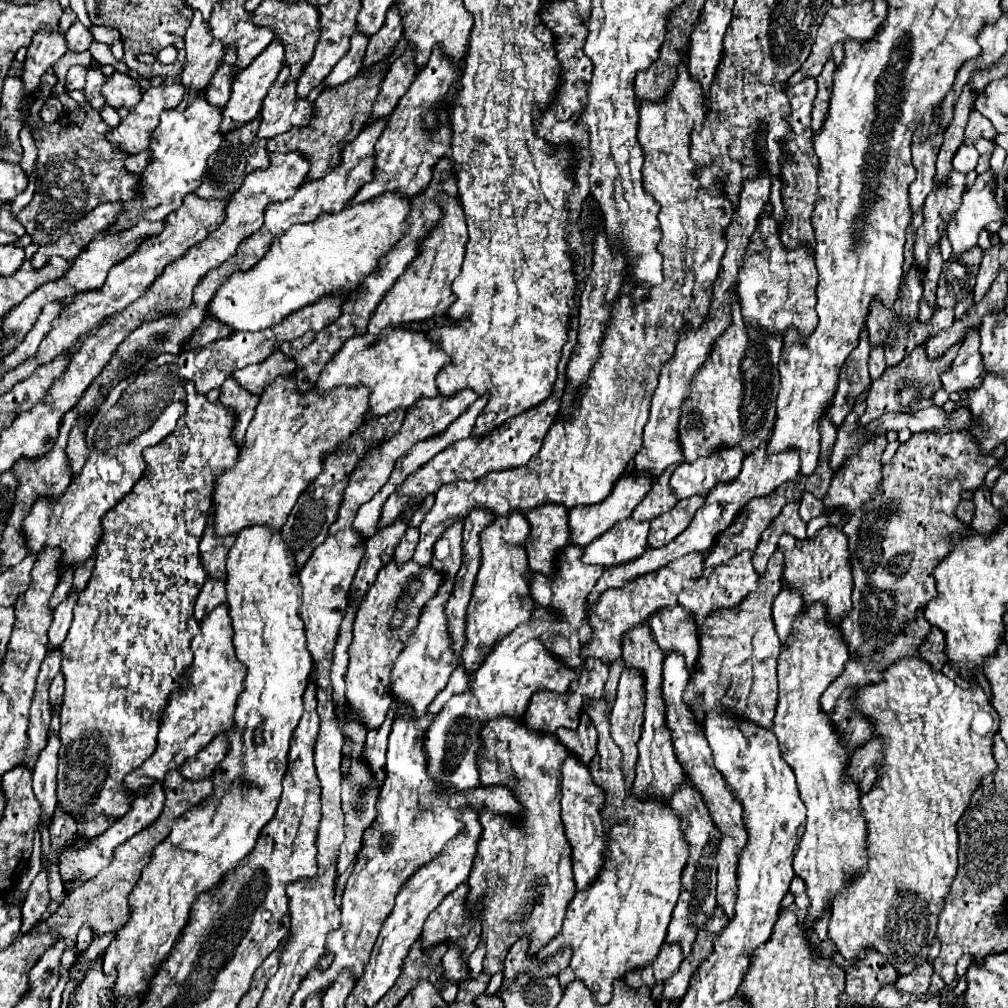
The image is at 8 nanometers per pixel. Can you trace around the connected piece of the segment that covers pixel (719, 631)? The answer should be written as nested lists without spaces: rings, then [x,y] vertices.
[[[775,551],[767,571],[759,579],[757,591],[749,593],[739,607],[717,611],[699,627],[701,655],[683,697],[689,709],[695,707],[697,695],[703,695],[705,713],[715,705],[723,705],[731,715],[749,719],[761,727],[771,727],[777,707],[777,655],[781,653],[781,641],[771,619],[771,605],[781,591],[781,573],[783,553]]]

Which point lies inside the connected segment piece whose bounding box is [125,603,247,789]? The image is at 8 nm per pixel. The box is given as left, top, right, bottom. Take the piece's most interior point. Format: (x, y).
(206, 706)

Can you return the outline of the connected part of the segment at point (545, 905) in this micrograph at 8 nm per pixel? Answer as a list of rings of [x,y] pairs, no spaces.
[[[491,719],[481,727],[481,751],[479,751],[479,775],[481,783],[495,785],[505,783],[515,791],[525,807],[525,815],[521,827],[515,827],[509,819],[493,815],[491,811],[481,811],[479,821],[483,825],[483,835],[477,843],[477,857],[473,863],[473,871],[469,875],[469,897],[467,911],[471,913],[481,899],[481,911],[477,915],[483,931],[481,941],[487,945],[487,955],[483,959],[483,973],[495,975],[503,969],[503,957],[511,949],[511,945],[529,935],[529,957],[533,957],[541,947],[545,947],[559,931],[565,919],[565,911],[575,895],[575,881],[571,871],[571,847],[563,831],[559,799],[561,799],[561,763],[567,755],[565,745],[557,739],[557,735],[545,735],[545,731],[529,731],[521,719]]]

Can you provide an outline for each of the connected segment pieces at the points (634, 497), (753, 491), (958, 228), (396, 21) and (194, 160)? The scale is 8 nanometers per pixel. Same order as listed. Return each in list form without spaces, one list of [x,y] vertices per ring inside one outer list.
[[[635,471],[625,473],[617,485],[613,487],[611,495],[597,503],[597,505],[587,505],[587,507],[573,507],[569,511],[569,531],[571,531],[571,543],[577,547],[587,547],[591,541],[595,541],[597,537],[601,537],[605,531],[609,531],[617,521],[629,519],[633,509],[641,503],[641,499],[645,497],[645,493],[651,489],[651,479],[649,475],[637,475]]]
[[[761,445],[761,449],[753,451],[753,455],[745,457],[743,469],[739,473],[739,477],[733,483],[719,483],[705,499],[705,505],[695,513],[691,525],[677,535],[671,543],[659,547],[659,549],[647,549],[645,555],[641,555],[639,559],[631,561],[631,563],[623,563],[623,565],[615,565],[615,567],[607,567],[603,571],[603,575],[599,577],[599,581],[595,583],[593,591],[587,597],[587,607],[593,607],[593,603],[597,603],[597,599],[601,597],[601,593],[605,593],[607,589],[615,589],[615,587],[623,587],[625,583],[631,583],[633,579],[653,573],[661,567],[665,567],[667,563],[671,563],[673,559],[679,559],[687,553],[707,553],[713,545],[715,539],[733,525],[735,517],[747,507],[749,499],[757,499],[757,497],[765,497],[771,495],[781,483],[787,483],[791,479],[795,479],[799,475],[799,459],[797,459],[797,451],[783,451],[781,455],[767,455],[765,453],[765,445]]]
[[[993,171],[977,177],[975,185],[963,193],[961,207],[953,215],[953,223],[947,227],[947,237],[955,255],[971,251],[977,245],[979,233],[989,223],[1007,217],[1007,211],[995,201],[991,177]]]
[[[395,3],[387,11],[387,19],[385,19],[383,27],[369,39],[369,47],[367,47],[363,65],[369,67],[373,63],[383,61],[387,55],[391,55],[397,41],[401,39],[401,35],[403,35],[403,31],[401,31],[401,11],[397,11],[397,3]]]
[[[199,91],[193,99],[183,101],[179,107],[161,113],[161,123],[151,135],[153,161],[141,173],[143,195],[139,199],[131,199],[125,203],[125,211],[119,215],[117,225],[113,225],[109,233],[123,231],[135,225],[135,215],[145,221],[163,221],[169,213],[181,207],[183,197],[187,193],[193,193],[201,185],[209,155],[213,155],[225,141],[225,135],[219,129],[221,115],[223,107],[213,107],[205,99],[205,91]]]

